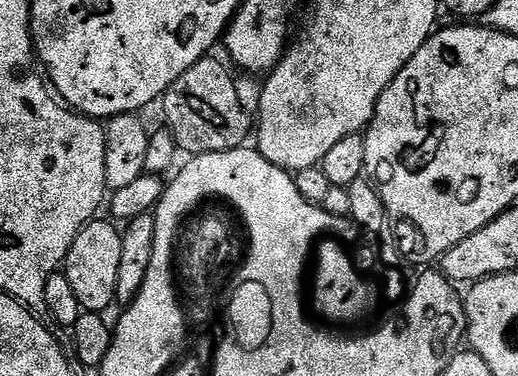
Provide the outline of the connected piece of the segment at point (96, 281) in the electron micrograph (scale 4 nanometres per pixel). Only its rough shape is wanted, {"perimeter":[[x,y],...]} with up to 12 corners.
{"perimeter":[[93,220],[62,272],[81,311],[114,306],[122,233]]}

